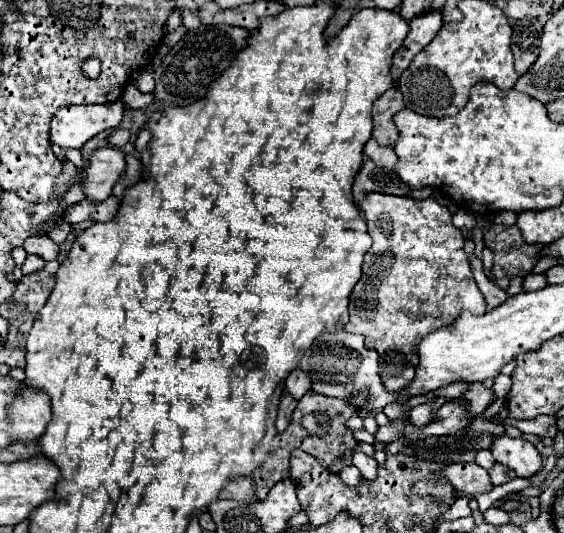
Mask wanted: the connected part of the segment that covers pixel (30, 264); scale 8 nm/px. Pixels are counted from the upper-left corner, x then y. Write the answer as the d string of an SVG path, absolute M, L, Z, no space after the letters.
M31 254L31 256L27 256L27 260L25 260L25 264L21 266L21 270L23 270L23 274L33 274L33 272L37 272L37 268L41 268L43 264L45 264L45 260L43 260L41 256Z

